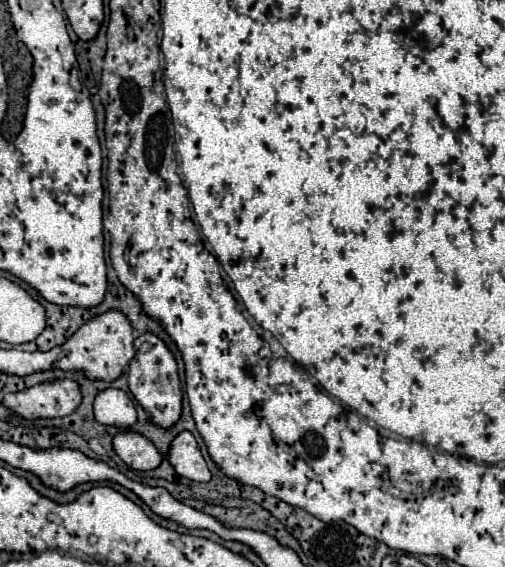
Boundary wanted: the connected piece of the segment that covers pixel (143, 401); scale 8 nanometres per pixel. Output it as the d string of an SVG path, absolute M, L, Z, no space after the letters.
M143 334L135 340L135 358L129 364L129 390L141 408L151 416L159 428L173 428L181 418L181 382L177 376L177 362L167 346L153 334Z

